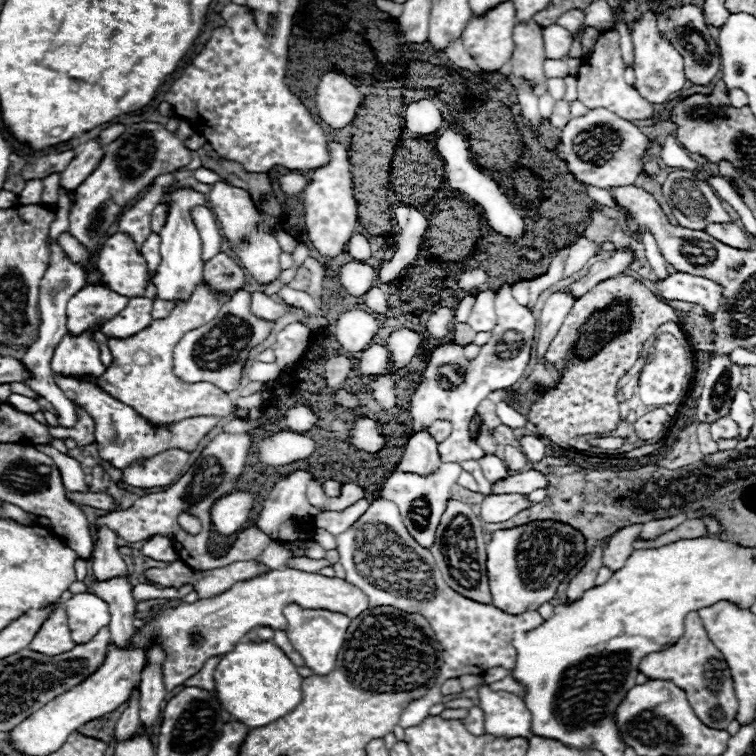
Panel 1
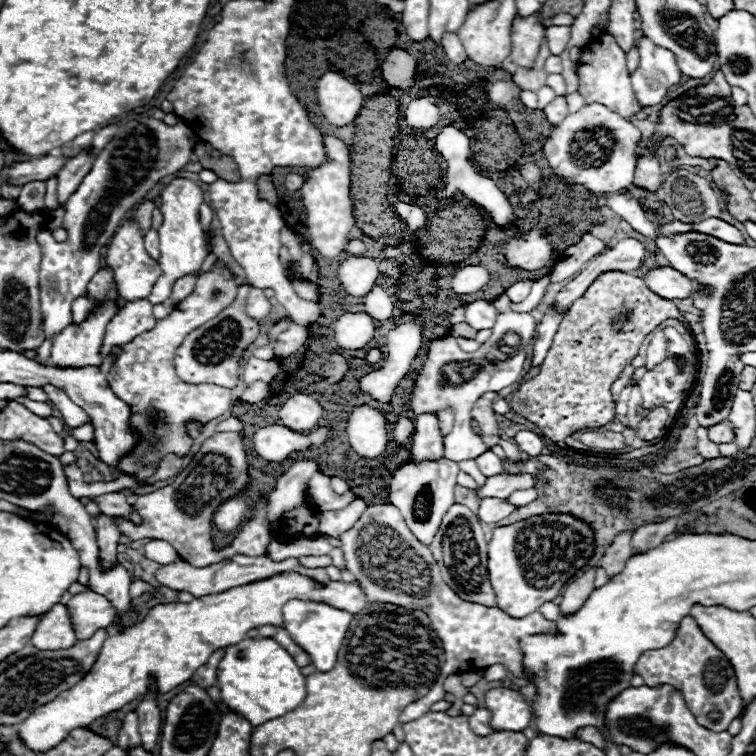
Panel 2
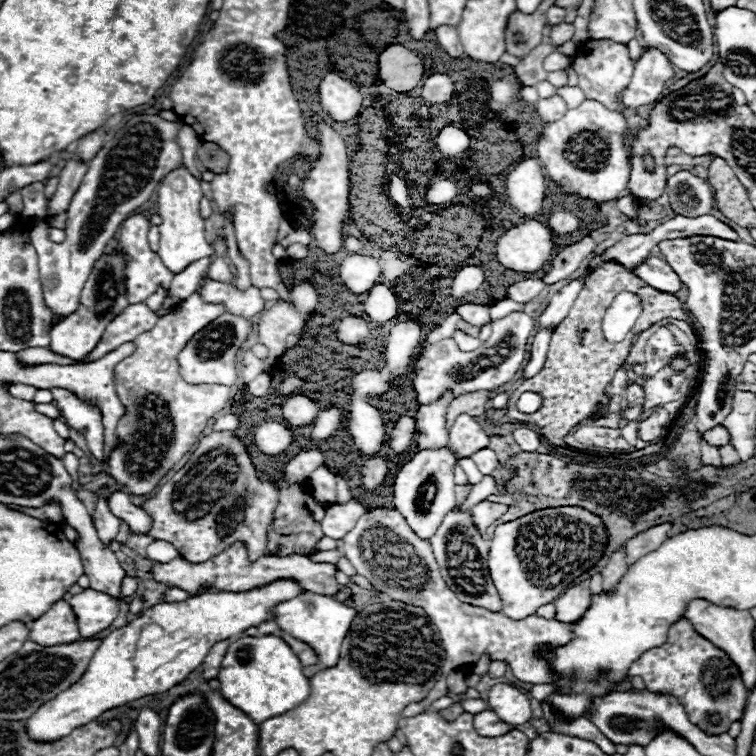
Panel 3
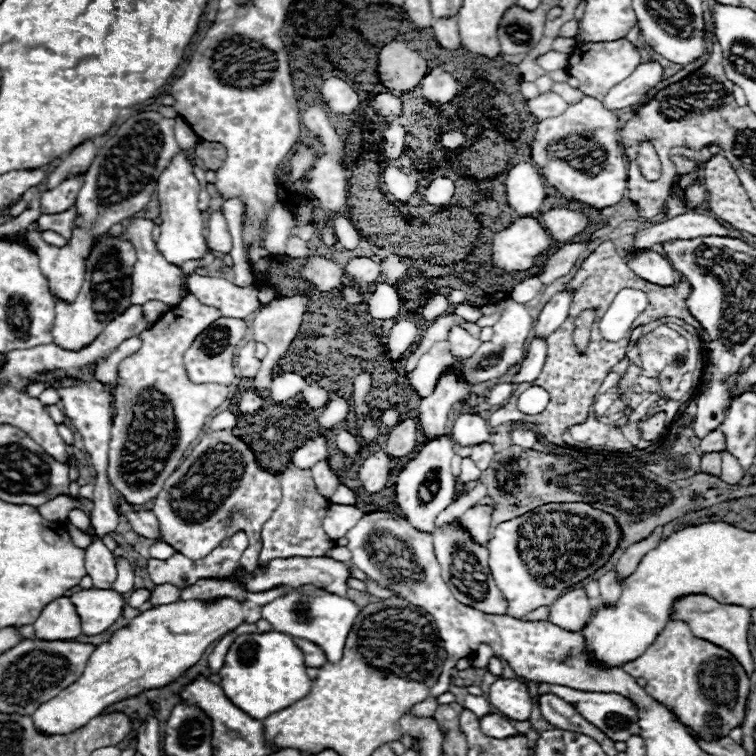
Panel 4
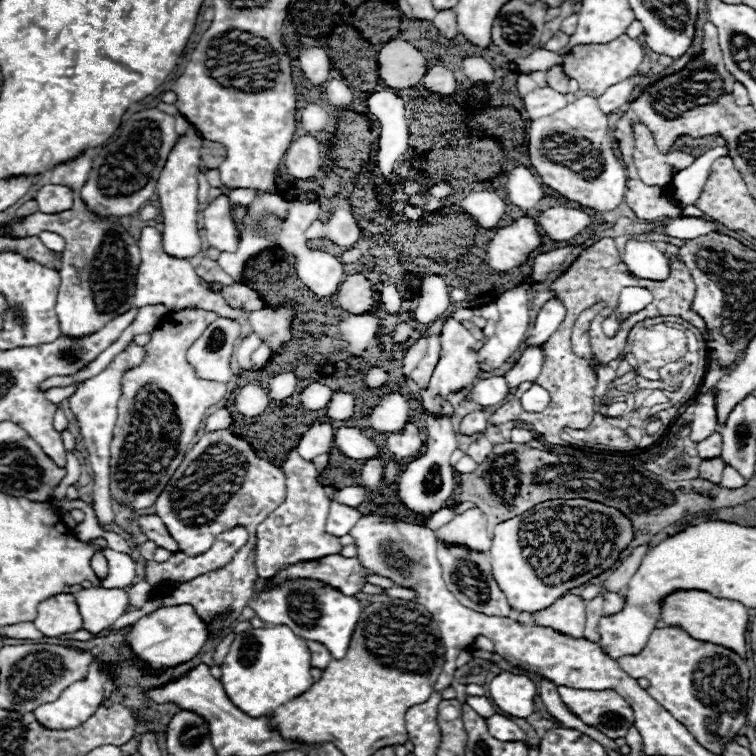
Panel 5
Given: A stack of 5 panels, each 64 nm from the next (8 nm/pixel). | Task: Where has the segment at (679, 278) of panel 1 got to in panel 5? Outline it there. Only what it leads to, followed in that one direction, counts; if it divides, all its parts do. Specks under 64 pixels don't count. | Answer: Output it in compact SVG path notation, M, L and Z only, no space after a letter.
M628 240L624 246L622 260L626 262L628 270L632 274L638 274L638 278L648 280L664 280L670 274L666 256L654 248L652 242L640 242L640 240Z

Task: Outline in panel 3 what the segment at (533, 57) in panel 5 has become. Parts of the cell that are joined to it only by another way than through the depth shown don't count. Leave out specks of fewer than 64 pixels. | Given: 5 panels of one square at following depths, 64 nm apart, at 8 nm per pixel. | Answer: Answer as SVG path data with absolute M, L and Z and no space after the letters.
M552 52L552 54L548 54L546 58L544 58L544 70L546 72L554 72L554 70L564 70L566 66L568 66L568 62L570 62L570 58L568 56L564 56L564 54L560 54L560 52Z

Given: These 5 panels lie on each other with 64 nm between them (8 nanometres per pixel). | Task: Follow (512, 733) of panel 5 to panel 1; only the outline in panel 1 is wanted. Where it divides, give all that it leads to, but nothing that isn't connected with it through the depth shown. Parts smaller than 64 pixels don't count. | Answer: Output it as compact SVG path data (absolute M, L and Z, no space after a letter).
M478 706L470 708L470 714L462 722L464 722L464 726L472 734L476 734L476 736L482 736L484 734L484 712L482 712L482 708L478 708Z

